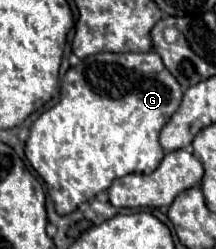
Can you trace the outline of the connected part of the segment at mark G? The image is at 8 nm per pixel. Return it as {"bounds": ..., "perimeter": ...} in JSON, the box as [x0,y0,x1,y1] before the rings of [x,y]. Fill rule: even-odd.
{"bounds":[25,50,183,214],"perimeter":[[[151,50],[151,52],[123,52],[123,54],[111,54],[111,52],[93,54],[93,56],[85,58],[81,64],[69,68],[65,76],[67,76],[67,82],[69,82],[69,84],[67,84],[67,92],[63,94],[63,98],[59,100],[59,104],[55,104],[53,108],[49,108],[47,112],[43,112],[43,114],[33,122],[31,134],[29,134],[27,144],[25,144],[25,156],[27,156],[27,160],[31,162],[31,166],[35,168],[35,172],[47,182],[49,196],[51,196],[53,202],[55,202],[57,214],[69,214],[69,212],[77,210],[79,204],[89,202],[89,200],[93,200],[99,192],[107,190],[115,178],[121,178],[121,176],[127,176],[127,174],[133,174],[133,172],[137,172],[137,174],[151,174],[151,172],[161,164],[161,160],[163,160],[163,156],[165,156],[165,152],[163,152],[163,148],[161,148],[161,144],[159,144],[159,132],[161,132],[161,128],[167,124],[167,120],[175,114],[175,110],[179,108],[181,96],[183,96],[179,82],[169,74],[169,70],[165,68],[161,56],[159,56],[155,50]]]}

